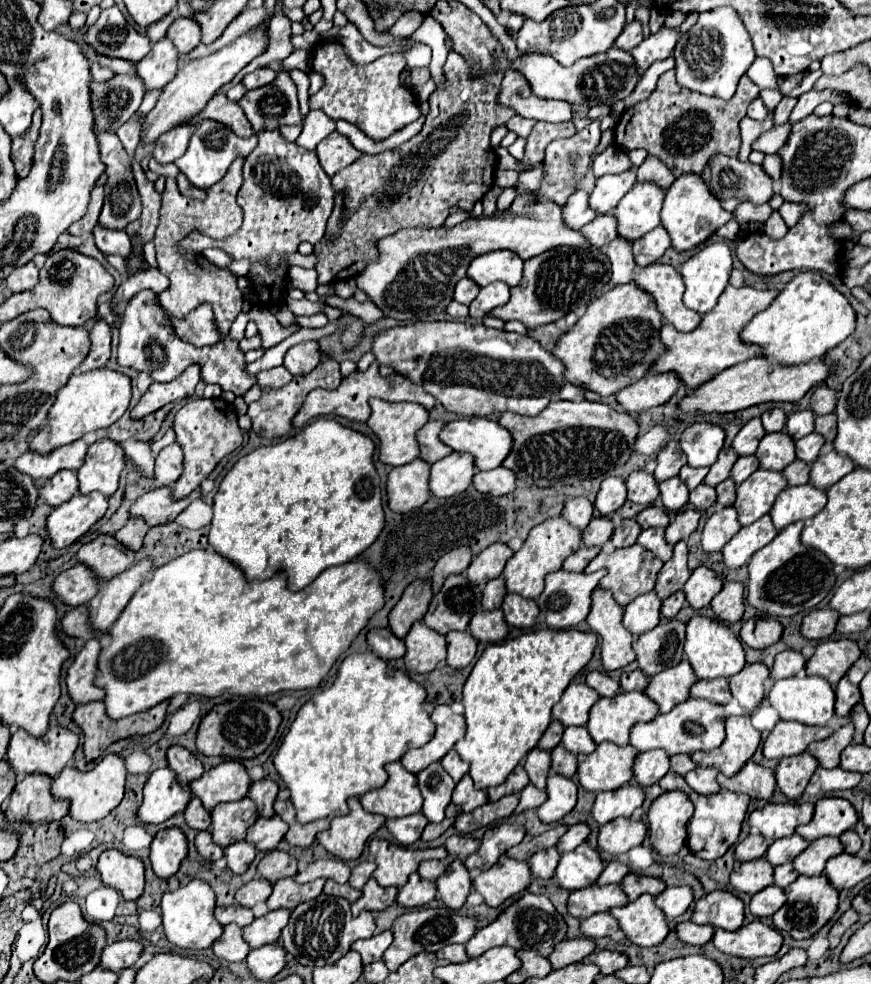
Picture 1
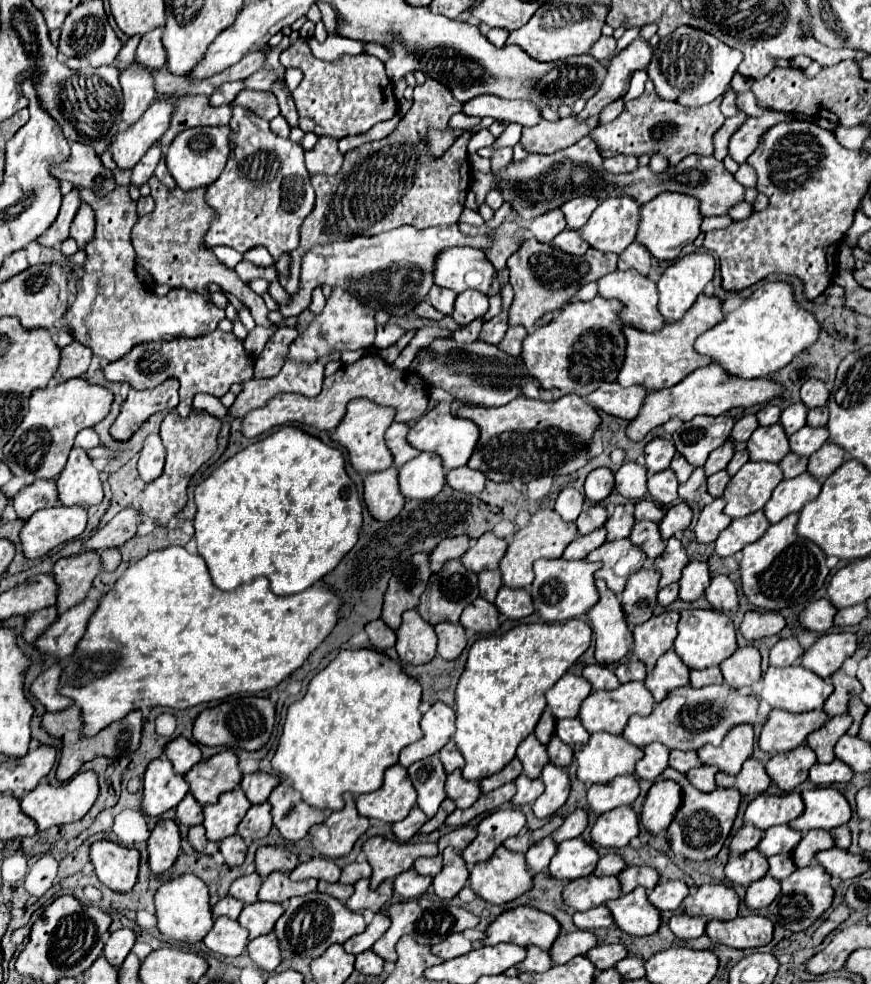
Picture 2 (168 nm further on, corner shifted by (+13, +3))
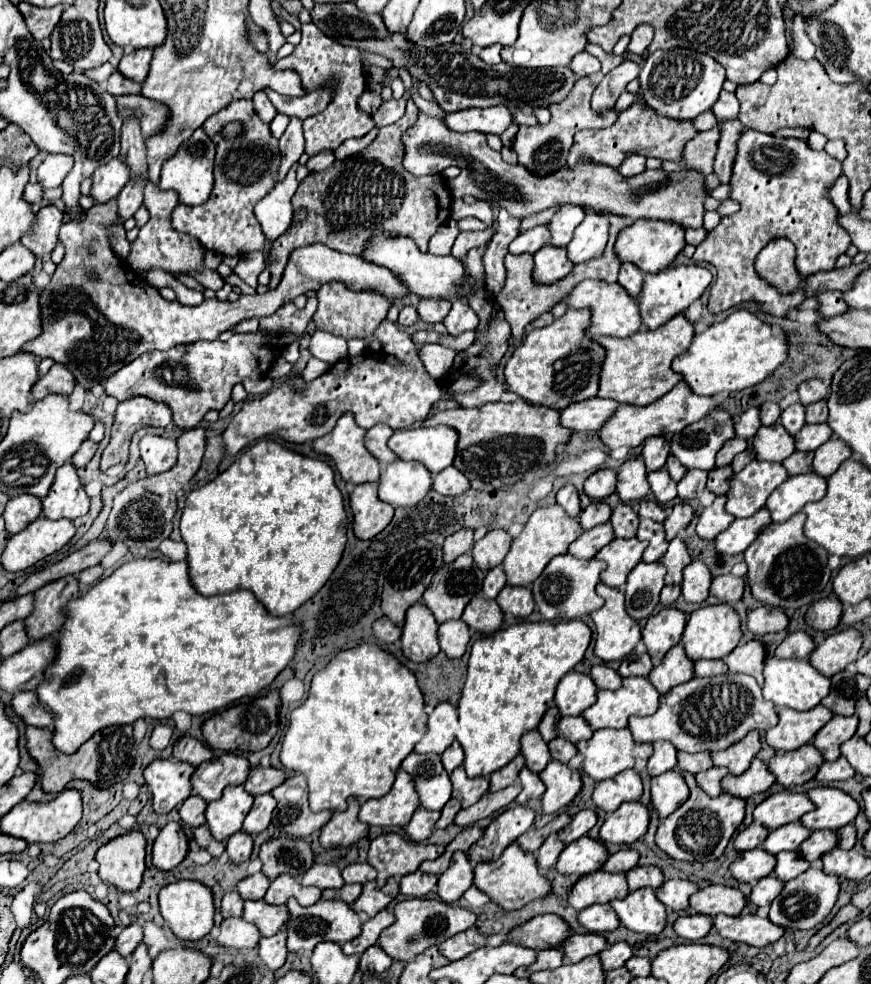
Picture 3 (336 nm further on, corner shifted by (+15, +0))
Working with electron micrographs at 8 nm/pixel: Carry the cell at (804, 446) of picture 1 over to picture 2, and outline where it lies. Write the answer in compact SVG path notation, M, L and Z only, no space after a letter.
M805 425L803 429L799 429L797 433L793 433L789 437L791 451L799 453L803 457L809 457L827 441L827 437L829 437L827 427L809 427L809 425Z

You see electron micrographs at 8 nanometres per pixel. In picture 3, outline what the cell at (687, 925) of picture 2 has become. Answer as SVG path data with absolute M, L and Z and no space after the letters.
M685 914L675 920L673 930L677 932L677 936L695 942L695 940L701 940L703 936L707 936L711 926L713 926L713 920L705 914Z

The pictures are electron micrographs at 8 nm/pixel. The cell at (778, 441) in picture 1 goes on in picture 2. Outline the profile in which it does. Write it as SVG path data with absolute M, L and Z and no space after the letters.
M779 423L755 429L751 439L747 441L747 449L751 461L771 461L771 463L779 463L791 451L785 429Z

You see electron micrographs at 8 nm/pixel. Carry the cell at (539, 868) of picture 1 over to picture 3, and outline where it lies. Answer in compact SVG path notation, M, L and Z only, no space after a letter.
M551 834L543 844L541 848L537 850L535 858L537 858L537 864L541 870L549 870L557 864L557 858L559 858L559 852L563 850L563 842L557 838L557 834Z

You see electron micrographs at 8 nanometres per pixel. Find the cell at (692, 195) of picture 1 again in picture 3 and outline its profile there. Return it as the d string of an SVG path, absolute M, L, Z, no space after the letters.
M637 220L629 228L621 230L621 236L617 236L615 252L621 262L633 262L643 272L661 272L665 270L675 256L685 248L685 228L681 224L665 224L661 220Z

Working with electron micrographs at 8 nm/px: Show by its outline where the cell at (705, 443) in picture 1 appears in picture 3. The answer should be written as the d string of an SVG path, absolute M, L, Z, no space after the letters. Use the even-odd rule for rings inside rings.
M715 412L671 438L671 454L687 468L711 470L715 468L715 454L735 436L731 416ZM723 420L723 422L721 422Z

